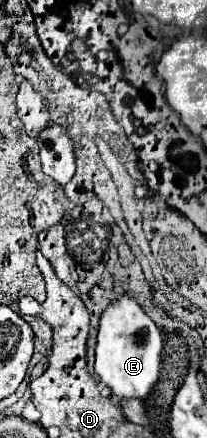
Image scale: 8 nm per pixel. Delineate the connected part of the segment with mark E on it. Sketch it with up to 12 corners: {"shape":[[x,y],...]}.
{"shape":[[123,293],[99,319],[95,373],[117,401],[159,379],[161,331]]}

